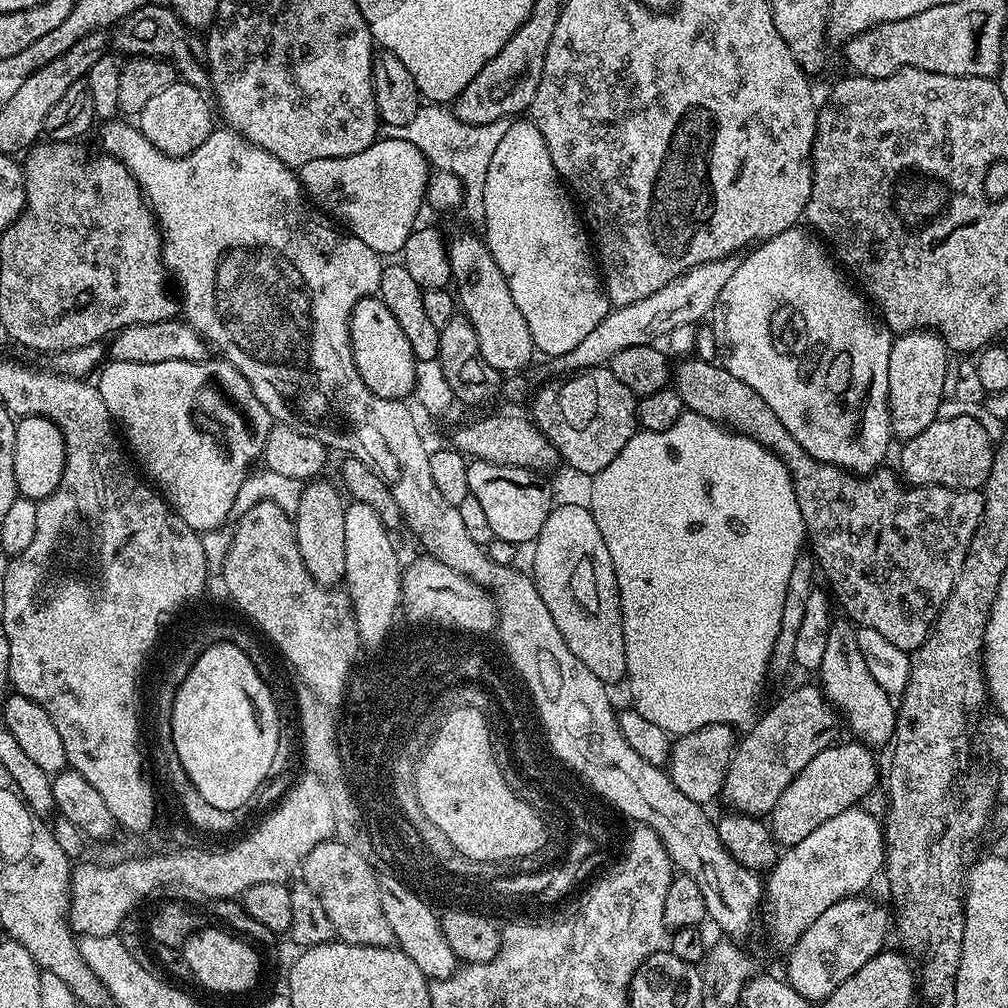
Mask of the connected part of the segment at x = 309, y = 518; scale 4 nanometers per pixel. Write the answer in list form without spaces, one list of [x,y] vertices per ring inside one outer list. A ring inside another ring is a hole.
[[[316,478],[303,485],[300,505],[294,513],[294,523],[298,550],[301,551],[306,570],[322,587],[330,588],[339,585],[346,574],[346,500],[336,484],[337,489],[330,481],[324,479]]]

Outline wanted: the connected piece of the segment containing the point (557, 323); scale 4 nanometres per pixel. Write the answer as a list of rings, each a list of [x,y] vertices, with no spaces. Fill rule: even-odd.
[[[531,118],[513,119],[509,130],[503,135],[502,142],[494,151],[494,158],[491,159],[489,169],[486,171],[485,188],[482,195],[484,202],[482,236],[488,245],[494,262],[498,262],[498,270],[502,270],[502,278],[506,278],[506,286],[510,286],[510,298],[514,298],[518,310],[522,310],[522,318],[526,318],[526,326],[530,326],[530,334],[536,343],[537,353],[543,354],[545,352],[545,357],[548,358],[565,355],[567,351],[573,350],[574,346],[582,342],[582,338],[585,338],[590,330],[598,326],[610,311],[608,294],[602,287],[602,276],[598,271],[597,261],[594,259],[594,248],[590,243],[589,233],[586,231],[577,209],[575,207],[573,207],[574,209],[568,208],[567,195],[569,196],[569,193],[566,191],[565,185],[560,179],[560,174],[556,171],[554,162],[550,158],[550,150],[546,150],[546,138],[542,138],[542,130],[538,130],[538,126]]]

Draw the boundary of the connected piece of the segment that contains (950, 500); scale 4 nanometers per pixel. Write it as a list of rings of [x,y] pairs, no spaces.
[[[699,358],[691,359],[682,361],[680,365],[677,363],[674,368],[674,387],[677,394],[682,398],[685,409],[698,414],[702,418],[710,418],[716,424],[722,424],[731,431],[741,432],[744,436],[754,438],[761,446],[771,450],[775,456],[779,456],[780,461],[784,463],[792,479],[794,494],[798,498],[798,510],[802,510],[804,530],[807,539],[810,541],[810,548],[812,544],[811,555],[814,557],[822,576],[824,572],[825,578],[832,583],[833,588],[836,590],[834,598],[838,604],[840,602],[841,606],[844,607],[845,613],[843,612],[843,615],[853,625],[859,626],[861,629],[878,630],[878,634],[882,634],[882,638],[894,642],[894,646],[898,646],[898,650],[909,654],[915,652],[918,646],[922,646],[922,642],[926,642],[928,633],[931,632],[933,624],[936,623],[936,615],[940,613],[941,606],[948,601],[950,594],[954,590],[954,582],[962,570],[962,562],[966,562],[966,554],[970,550],[970,542],[978,530],[980,519],[984,513],[983,495],[976,490],[943,488],[937,484],[909,486],[893,469],[892,473],[888,466],[881,466],[876,471],[867,474],[853,474],[845,468],[839,468],[826,462],[818,462],[818,458],[806,454],[806,450],[802,450],[802,446],[798,446],[798,442],[794,442],[794,434],[790,434],[790,430],[786,430],[786,426],[782,426],[782,422],[778,422],[778,414],[774,414],[774,410],[770,410],[770,406],[766,406],[766,402],[762,402],[762,398],[758,393],[750,390],[750,386],[746,386],[746,382],[738,382],[738,378],[734,378],[734,374],[730,374],[730,370],[726,370],[719,363]]]

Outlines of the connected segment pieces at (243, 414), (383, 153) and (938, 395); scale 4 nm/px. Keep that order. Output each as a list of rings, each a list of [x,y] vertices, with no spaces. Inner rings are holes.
[[[209,358],[204,363],[198,362],[150,362],[143,364],[142,362],[118,362],[109,359],[107,363],[99,369],[98,387],[102,394],[102,402],[106,402],[106,410],[110,410],[113,421],[118,425],[119,431],[122,433],[123,439],[126,441],[127,447],[130,449],[131,455],[140,459],[139,467],[148,471],[147,479],[162,493],[165,500],[172,505],[172,511],[178,513],[182,518],[182,522],[186,522],[186,526],[190,526],[198,533],[213,532],[216,528],[223,528],[229,523],[232,516],[232,507],[234,506],[234,498],[238,498],[238,489],[242,487],[242,482],[246,477],[252,464],[261,459],[264,443],[270,434],[273,426],[272,415],[266,410],[266,406],[262,406],[262,402],[258,402],[258,398],[254,394],[254,390],[250,386],[250,382],[246,382],[246,378],[233,365],[229,364],[223,358]]]
[[[385,143],[371,144],[362,154],[346,158],[314,158],[298,169],[298,175],[307,199],[317,209],[325,208],[330,215],[337,216],[345,224],[343,227],[366,242],[370,250],[392,258],[395,252],[403,253],[406,238],[417,227],[416,215],[426,204],[424,191],[430,165],[414,145]]]
[[[921,330],[897,335],[890,350],[890,370],[888,371],[888,413],[892,423],[892,435],[903,442],[922,434],[926,426],[938,419],[938,406],[946,399],[944,387],[948,384],[948,356],[950,349],[935,331]]]

